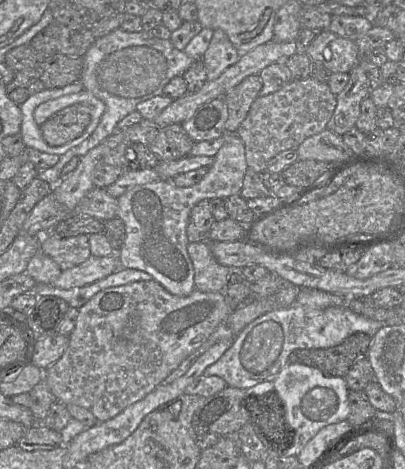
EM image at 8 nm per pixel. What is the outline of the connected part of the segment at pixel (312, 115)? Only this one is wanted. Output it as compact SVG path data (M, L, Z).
M311 76L289 81L274 93L258 96L236 130L245 147L247 167L261 174L275 155L285 150L297 150L305 139L326 129L336 104L336 96L327 82L319 82Z

